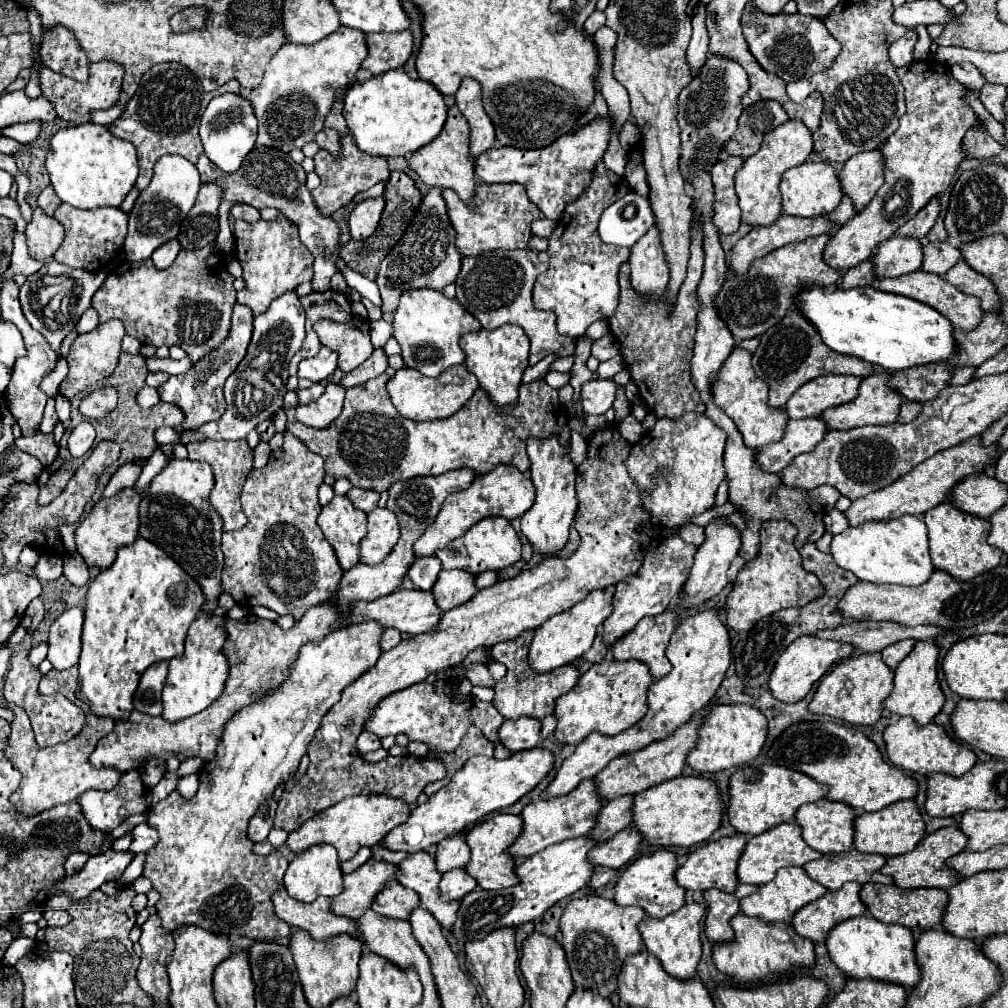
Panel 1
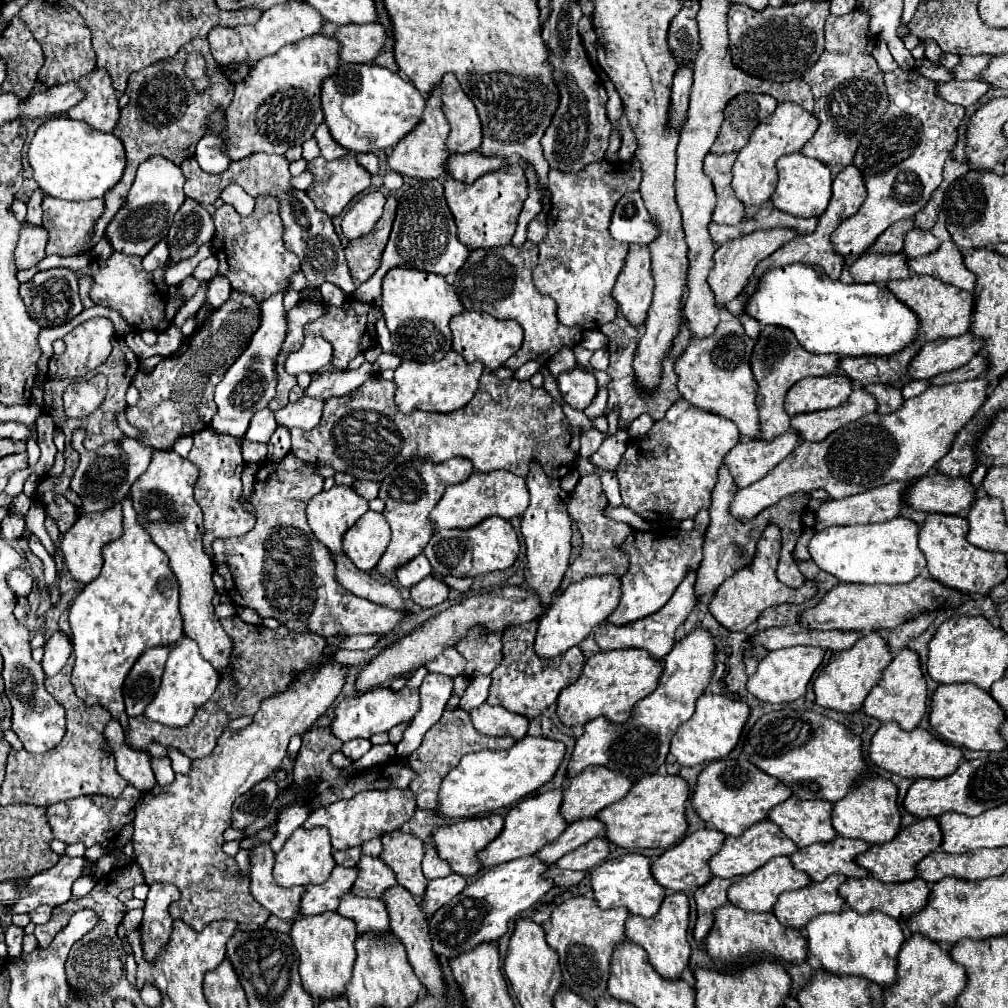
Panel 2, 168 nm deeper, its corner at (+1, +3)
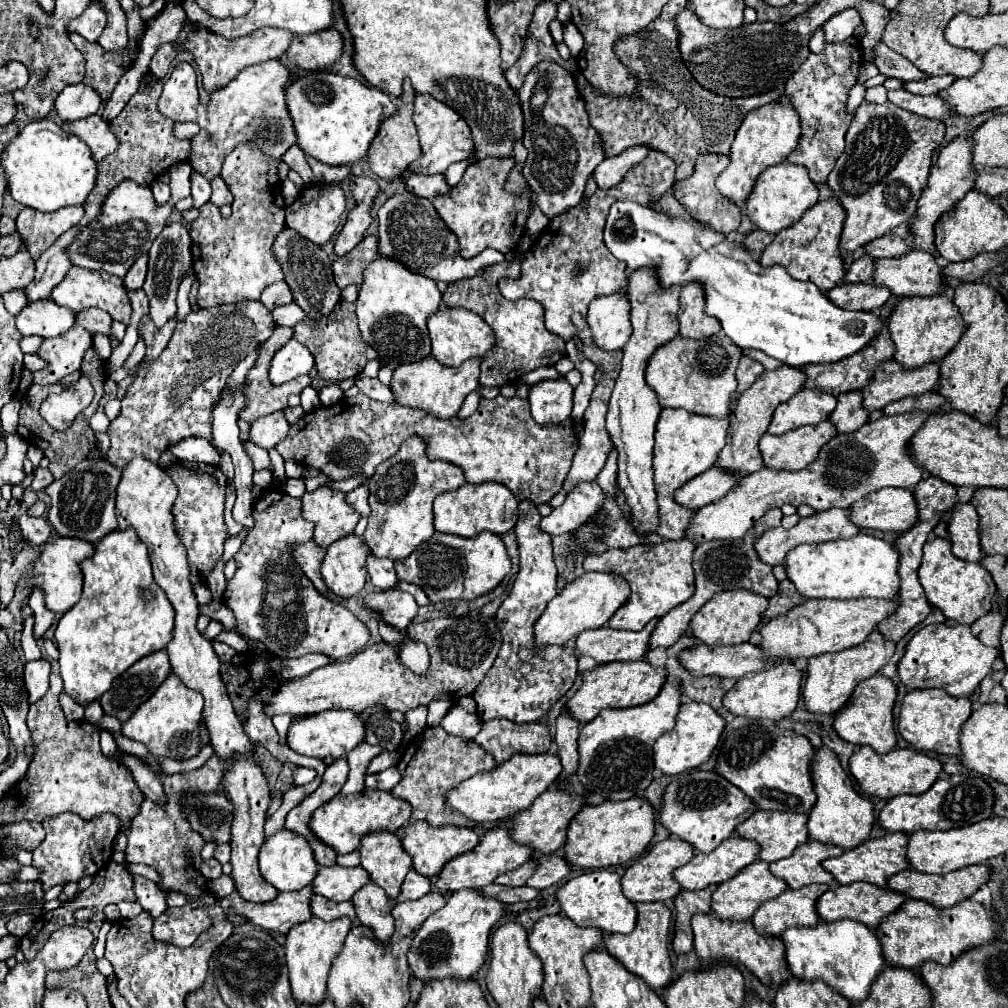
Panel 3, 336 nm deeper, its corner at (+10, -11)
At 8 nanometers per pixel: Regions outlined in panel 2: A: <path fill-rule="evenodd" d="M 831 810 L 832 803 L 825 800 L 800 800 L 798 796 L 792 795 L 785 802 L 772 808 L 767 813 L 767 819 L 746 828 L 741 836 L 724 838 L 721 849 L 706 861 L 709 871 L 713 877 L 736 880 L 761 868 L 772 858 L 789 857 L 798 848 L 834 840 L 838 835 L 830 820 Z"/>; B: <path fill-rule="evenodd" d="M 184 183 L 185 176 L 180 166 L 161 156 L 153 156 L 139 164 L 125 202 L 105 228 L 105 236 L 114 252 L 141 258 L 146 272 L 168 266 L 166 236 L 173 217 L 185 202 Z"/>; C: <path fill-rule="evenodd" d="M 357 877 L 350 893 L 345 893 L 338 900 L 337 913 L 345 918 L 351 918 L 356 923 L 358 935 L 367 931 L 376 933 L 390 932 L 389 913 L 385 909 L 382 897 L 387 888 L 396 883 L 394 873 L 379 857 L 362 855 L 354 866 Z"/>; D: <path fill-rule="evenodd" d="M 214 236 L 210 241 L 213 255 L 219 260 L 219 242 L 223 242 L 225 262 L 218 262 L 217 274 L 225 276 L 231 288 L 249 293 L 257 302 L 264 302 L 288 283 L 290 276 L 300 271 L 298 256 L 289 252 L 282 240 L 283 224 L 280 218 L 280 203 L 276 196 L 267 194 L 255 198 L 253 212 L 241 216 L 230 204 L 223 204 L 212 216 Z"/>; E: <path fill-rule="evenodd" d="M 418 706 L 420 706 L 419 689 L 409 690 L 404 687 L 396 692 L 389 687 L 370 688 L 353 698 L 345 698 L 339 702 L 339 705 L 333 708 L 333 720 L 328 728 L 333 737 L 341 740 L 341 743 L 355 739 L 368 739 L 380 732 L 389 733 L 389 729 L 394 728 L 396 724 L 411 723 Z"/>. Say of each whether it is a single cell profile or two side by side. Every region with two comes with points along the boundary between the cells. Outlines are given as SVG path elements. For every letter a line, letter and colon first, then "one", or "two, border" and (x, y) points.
A: two, border (767, 819), (770, 819), (798, 847)
B: two, border (165, 239), (161, 239), (142, 259)
C: two, border (350, 893), (361, 896), (376, 896), (381, 899)
D: one
E: one

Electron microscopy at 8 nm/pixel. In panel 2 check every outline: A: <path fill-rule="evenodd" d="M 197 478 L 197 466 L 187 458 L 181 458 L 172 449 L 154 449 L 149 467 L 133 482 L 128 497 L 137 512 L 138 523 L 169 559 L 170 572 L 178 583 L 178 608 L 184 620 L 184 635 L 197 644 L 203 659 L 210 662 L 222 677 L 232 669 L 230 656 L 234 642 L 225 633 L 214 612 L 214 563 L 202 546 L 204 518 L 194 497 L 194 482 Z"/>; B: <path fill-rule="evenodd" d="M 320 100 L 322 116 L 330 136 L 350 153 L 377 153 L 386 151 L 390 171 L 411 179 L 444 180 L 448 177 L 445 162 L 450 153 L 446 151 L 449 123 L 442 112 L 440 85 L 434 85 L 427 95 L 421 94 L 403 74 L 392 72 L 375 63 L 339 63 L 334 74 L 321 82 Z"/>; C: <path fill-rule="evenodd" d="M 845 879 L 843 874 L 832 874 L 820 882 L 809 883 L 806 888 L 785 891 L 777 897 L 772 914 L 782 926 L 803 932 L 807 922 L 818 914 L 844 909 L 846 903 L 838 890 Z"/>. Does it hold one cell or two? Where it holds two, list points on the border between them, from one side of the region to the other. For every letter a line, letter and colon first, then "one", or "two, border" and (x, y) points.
A: one
B: two, border (426, 95), (424, 108), (417, 122), (387, 152)
C: one

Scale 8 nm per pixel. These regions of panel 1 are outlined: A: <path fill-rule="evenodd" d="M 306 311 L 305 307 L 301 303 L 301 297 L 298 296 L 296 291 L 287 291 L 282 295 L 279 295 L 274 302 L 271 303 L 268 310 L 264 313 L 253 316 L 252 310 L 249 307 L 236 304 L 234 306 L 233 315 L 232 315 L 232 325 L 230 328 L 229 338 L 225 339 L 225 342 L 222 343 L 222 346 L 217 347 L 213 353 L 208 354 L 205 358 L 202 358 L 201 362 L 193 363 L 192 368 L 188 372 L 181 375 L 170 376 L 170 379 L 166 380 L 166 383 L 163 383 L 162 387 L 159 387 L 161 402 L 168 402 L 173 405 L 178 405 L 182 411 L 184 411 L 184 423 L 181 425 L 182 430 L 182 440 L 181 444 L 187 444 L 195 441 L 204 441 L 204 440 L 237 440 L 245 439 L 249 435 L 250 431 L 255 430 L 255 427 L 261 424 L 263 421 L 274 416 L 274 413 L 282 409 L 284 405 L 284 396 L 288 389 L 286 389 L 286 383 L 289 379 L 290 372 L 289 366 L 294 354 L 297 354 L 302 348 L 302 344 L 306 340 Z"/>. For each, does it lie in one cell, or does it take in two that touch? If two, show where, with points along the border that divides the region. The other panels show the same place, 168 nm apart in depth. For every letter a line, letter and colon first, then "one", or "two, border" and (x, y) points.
A: two, border (255, 316), (245, 354), (223, 384), (225, 410), (216, 420), (182, 431)

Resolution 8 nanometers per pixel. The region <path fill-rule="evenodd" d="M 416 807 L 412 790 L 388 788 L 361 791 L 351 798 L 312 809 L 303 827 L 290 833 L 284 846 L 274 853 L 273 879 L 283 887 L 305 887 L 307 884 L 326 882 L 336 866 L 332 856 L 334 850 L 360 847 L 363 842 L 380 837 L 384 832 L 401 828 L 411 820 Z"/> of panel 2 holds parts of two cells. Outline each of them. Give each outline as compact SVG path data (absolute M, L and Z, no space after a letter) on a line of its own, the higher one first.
M399 788L365 790L351 798L336 800L327 806L312 809L303 827L305 829L326 828L331 847L334 850L344 850L353 846L360 847L363 842L380 837L384 832L401 828L405 822L411 820L416 807L416 797L412 790Z
M299 827L290 833L284 846L274 853L273 879L283 887L322 884L329 879L331 871L336 866L332 856L333 851L329 832L326 831L326 828L305 829Z

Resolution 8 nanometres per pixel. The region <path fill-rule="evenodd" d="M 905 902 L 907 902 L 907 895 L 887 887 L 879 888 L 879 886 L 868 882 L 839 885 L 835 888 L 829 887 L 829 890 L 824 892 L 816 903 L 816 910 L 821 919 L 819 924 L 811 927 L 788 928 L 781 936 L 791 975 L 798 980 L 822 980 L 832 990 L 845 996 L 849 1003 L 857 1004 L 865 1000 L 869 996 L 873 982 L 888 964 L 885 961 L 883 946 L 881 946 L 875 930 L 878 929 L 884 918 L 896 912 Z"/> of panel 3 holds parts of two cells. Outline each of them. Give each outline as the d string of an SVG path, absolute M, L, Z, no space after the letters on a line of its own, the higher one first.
M856 882L853 884L829 887L827 892L820 896L816 903L816 910L821 921L836 922L837 920L854 920L865 924L868 929L875 931L884 918L896 912L900 906L907 902L907 895L901 894L889 888L879 888L868 882Z
M854 920L820 921L816 926L788 928L781 940L793 977L806 981L822 980L852 1004L868 998L873 982L888 964L875 931Z

